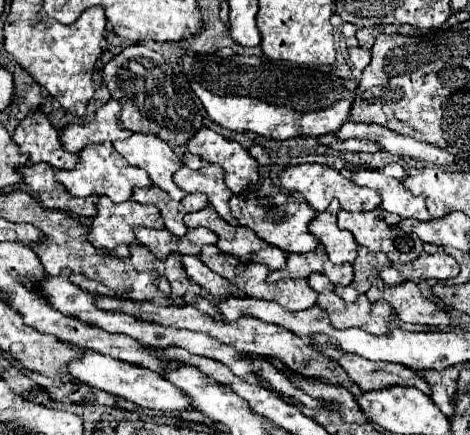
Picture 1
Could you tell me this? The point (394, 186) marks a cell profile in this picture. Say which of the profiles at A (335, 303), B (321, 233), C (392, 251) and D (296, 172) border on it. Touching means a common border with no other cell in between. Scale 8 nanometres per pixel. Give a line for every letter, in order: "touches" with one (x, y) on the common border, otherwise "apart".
A: apart
B: apart
C: touches (390, 212)
D: touches (366, 187)

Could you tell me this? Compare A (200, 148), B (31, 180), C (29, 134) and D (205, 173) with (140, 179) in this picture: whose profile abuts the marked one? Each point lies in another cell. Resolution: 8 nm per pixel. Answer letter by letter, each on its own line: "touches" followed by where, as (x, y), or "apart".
A: apart
B: touches (68, 190)
C: touches (68, 169)
D: apart

